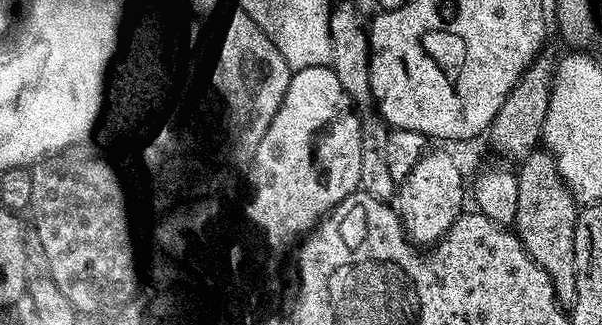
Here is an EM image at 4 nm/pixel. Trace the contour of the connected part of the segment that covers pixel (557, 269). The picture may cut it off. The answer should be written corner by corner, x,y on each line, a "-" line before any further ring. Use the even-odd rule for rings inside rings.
549,150
531,152
525,157
523,164
526,165
517,169
518,201
513,227
532,259
552,278
560,303
563,306
572,306
576,302
576,226
580,205
571,194
570,187
566,185
566,179
560,174
554,156

